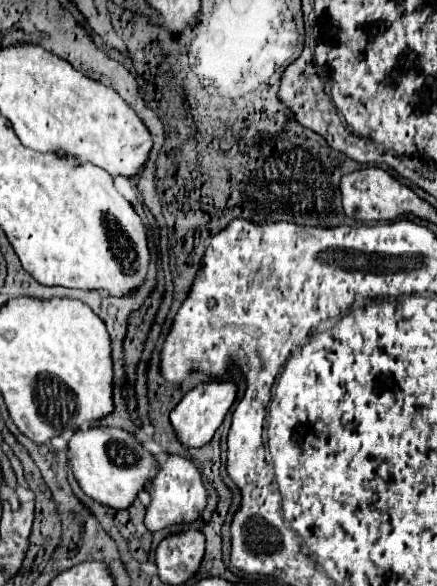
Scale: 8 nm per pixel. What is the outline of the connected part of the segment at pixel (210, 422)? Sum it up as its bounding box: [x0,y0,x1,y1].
[170,382,236,448]

